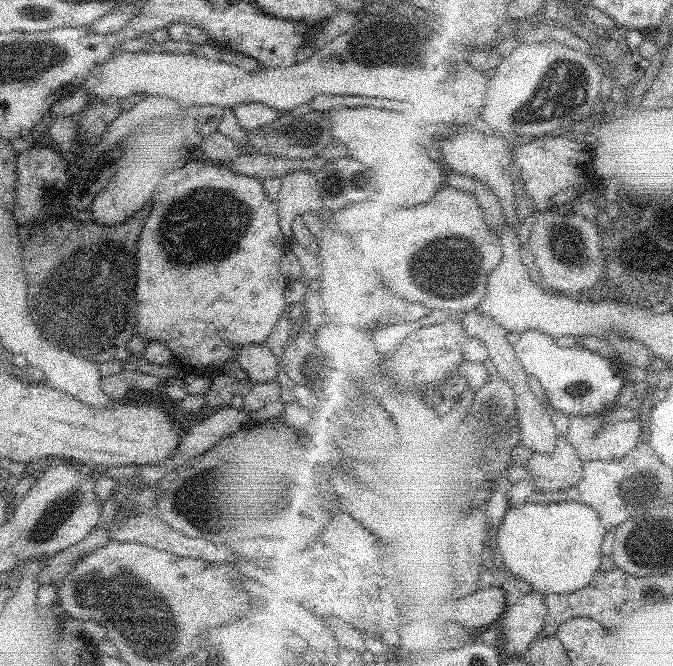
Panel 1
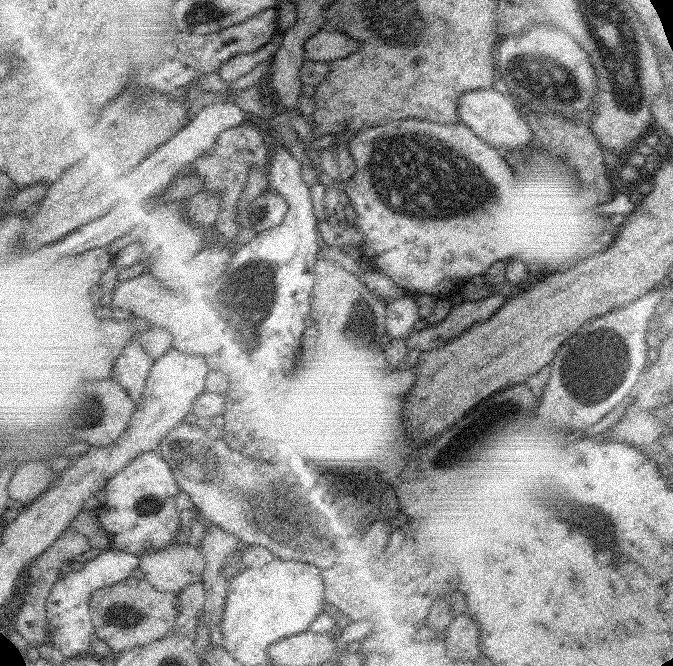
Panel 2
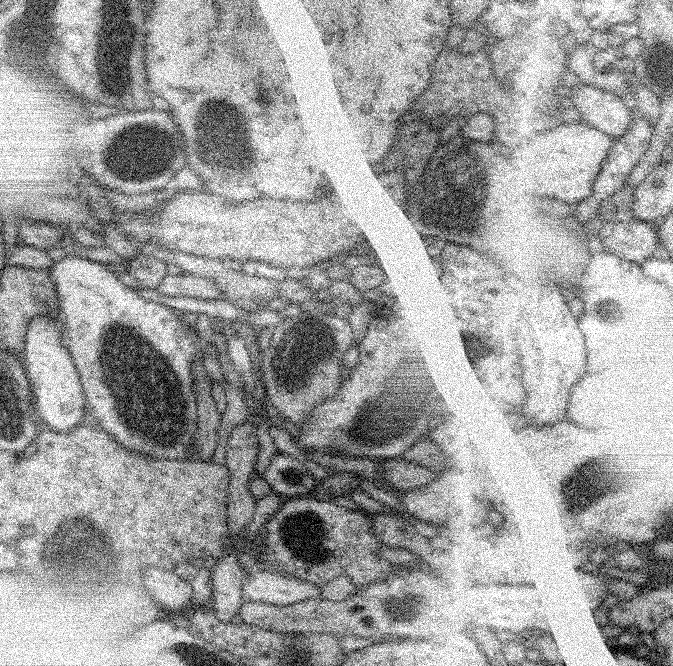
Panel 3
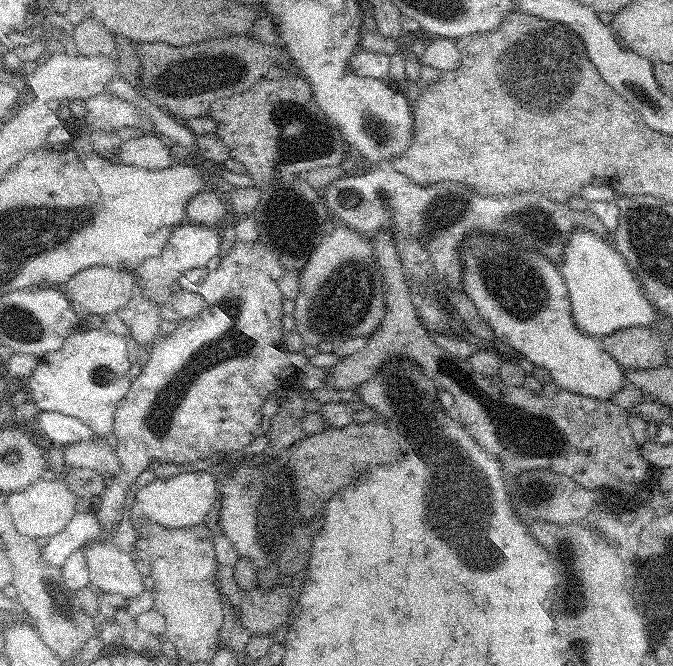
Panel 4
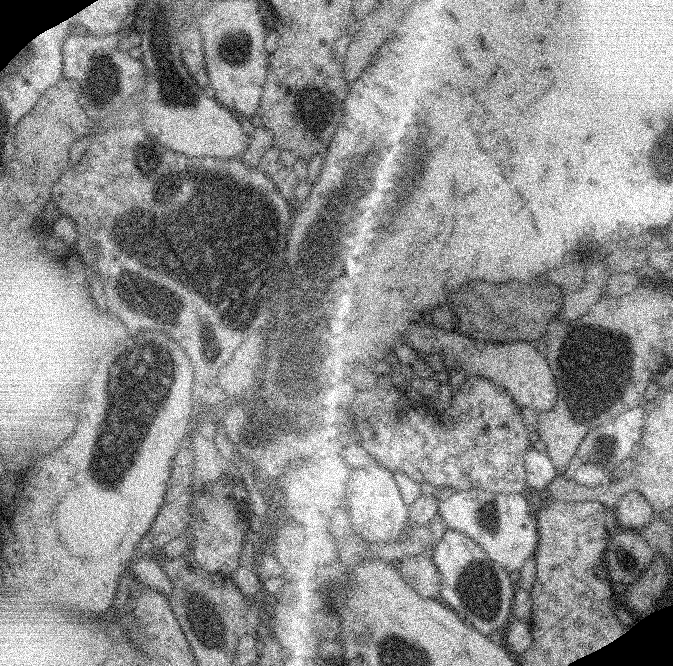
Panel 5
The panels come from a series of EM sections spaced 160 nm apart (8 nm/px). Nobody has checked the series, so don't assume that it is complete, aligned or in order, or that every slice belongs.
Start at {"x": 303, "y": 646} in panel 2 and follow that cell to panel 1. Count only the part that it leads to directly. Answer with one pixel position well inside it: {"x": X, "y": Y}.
{"x": 476, "y": 612}

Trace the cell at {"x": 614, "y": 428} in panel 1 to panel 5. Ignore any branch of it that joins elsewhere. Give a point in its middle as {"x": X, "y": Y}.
{"x": 602, "y": 361}

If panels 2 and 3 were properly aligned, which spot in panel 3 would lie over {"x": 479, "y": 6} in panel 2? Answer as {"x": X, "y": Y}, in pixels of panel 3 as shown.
{"x": 6, "y": 505}

